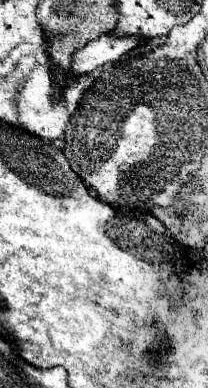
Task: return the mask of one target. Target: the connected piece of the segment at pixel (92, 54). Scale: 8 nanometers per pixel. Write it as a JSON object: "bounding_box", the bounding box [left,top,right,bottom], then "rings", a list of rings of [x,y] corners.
{"bounding_box":[70,34,140,76],"rings":[[[104,34],[104,36],[88,42],[84,48],[80,48],[80,50],[76,50],[72,54],[70,74],[72,76],[90,74],[98,66],[104,66],[106,62],[118,60],[122,54],[136,48],[138,44],[140,44],[140,40],[132,40],[132,38],[128,38],[128,40],[112,40],[110,34]]]}

